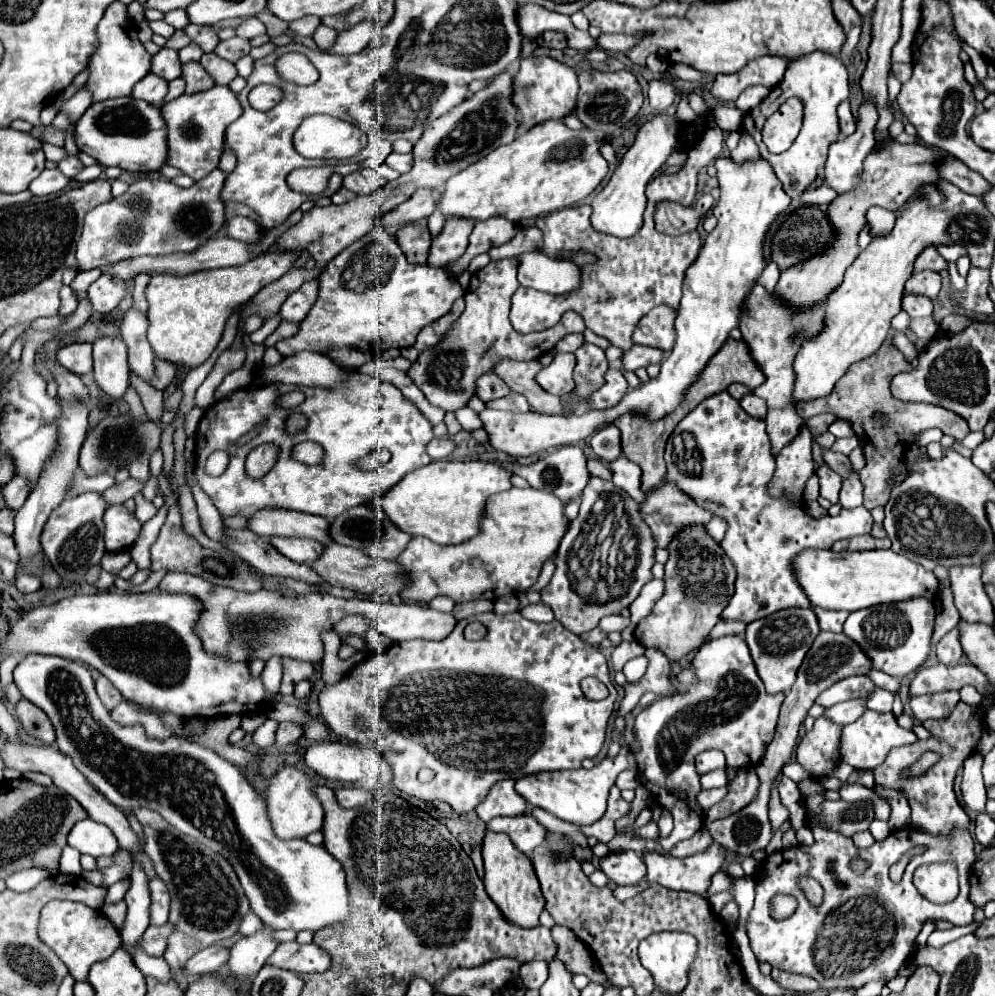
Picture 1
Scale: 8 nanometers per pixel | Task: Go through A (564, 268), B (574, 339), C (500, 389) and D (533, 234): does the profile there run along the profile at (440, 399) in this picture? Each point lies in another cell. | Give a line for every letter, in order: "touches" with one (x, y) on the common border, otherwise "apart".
A: touches (516, 273)
B: touches (568, 334)
C: touches (478, 380)
D: touches (502, 258)

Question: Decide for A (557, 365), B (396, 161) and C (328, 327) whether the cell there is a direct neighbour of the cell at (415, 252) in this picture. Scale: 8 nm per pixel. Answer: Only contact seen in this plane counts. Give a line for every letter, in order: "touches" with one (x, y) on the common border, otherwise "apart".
A: apart
B: apart
C: touches (405, 255)

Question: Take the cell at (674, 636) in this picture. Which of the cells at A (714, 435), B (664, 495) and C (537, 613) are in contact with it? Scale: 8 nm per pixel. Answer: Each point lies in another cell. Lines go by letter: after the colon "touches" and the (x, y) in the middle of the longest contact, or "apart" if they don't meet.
A: touches (734, 580)
B: touches (684, 526)
C: apart

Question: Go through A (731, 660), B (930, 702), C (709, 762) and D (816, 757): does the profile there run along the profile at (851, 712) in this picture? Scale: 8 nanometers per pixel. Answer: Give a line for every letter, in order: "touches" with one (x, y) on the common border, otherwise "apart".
A: apart
B: apart
C: apart
D: touches (833, 720)

